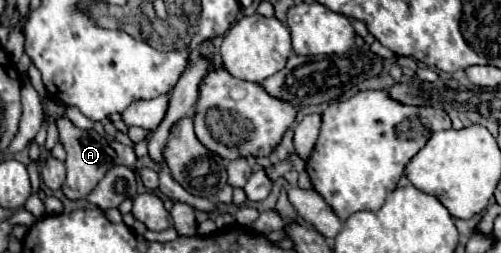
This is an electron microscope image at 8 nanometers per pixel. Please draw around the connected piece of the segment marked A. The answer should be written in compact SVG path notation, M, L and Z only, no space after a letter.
M60 114L56 118L56 126L58 126L58 136L60 136L60 144L66 150L66 182L62 184L62 192L66 194L66 198L70 200L84 200L88 198L88 194L96 188L96 184L100 182L100 178L112 168L112 166L132 166L132 162L136 162L136 154L130 146L124 146L120 142L116 142L110 136L102 136L96 130L80 130L76 128L64 114Z

